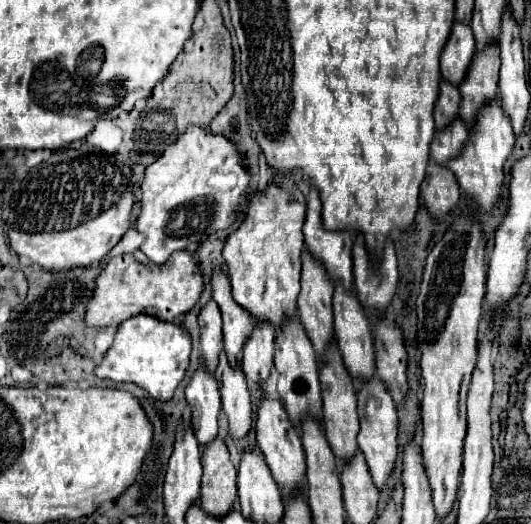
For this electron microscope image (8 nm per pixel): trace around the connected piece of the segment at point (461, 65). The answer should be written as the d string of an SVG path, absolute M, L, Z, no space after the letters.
M455 23L447 47L441 53L441 75L451 85L459 87L461 81L467 77L467 69L475 57L475 37L471 27Z

